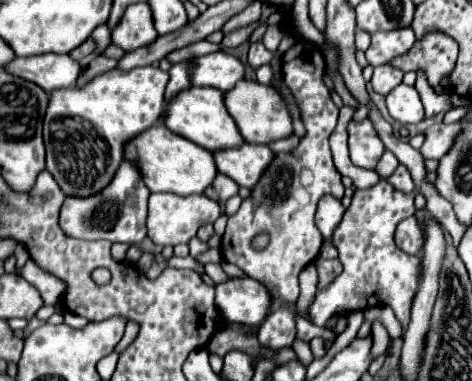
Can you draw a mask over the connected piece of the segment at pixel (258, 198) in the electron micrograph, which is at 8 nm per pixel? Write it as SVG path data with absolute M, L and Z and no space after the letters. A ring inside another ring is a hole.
M297 40L297 44L283 54L283 78L299 102L307 134L291 154L277 154L277 160L273 160L265 176L261 176L257 188L251 190L251 198L243 200L235 216L229 216L227 230L221 242L221 254L227 262L245 270L247 276L267 284L275 294L275 308L271 308L271 312L281 308L285 302L297 300L299 272L317 258L321 244L325 242L315 224L319 200L327 194L343 198L345 190L341 184L341 174L333 164L329 150L329 134L335 130L339 108L329 96L323 74L325 58L315 44ZM259 232L271 234L271 242L263 252L255 252L251 248L251 240Z

